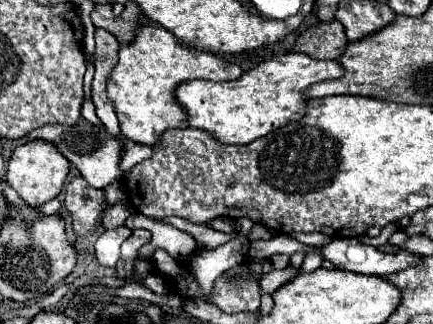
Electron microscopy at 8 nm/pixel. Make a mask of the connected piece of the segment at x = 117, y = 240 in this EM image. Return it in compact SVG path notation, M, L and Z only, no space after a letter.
M127 226L105 230L95 244L95 254L97 254L99 264L103 264L107 268L115 268L115 264L119 260L119 248L129 236L131 236L131 230Z

